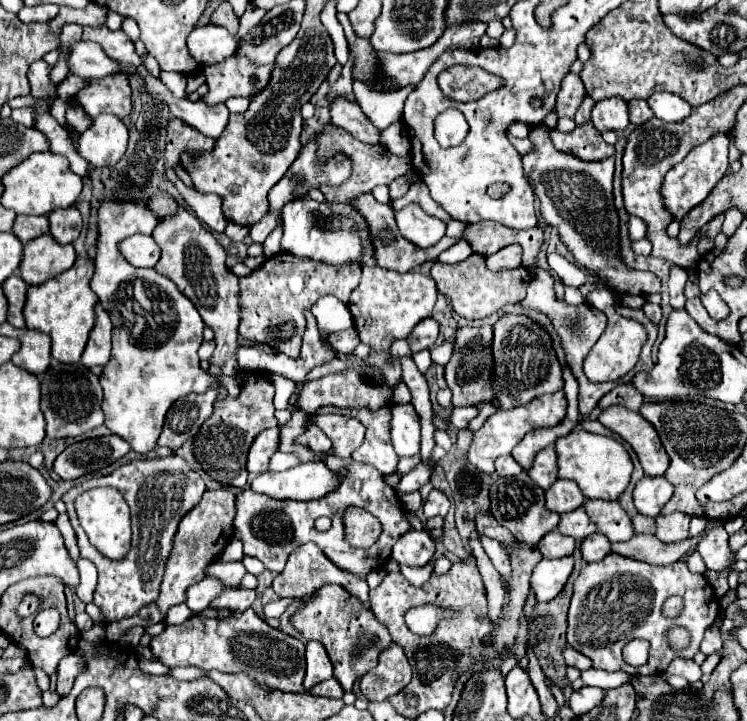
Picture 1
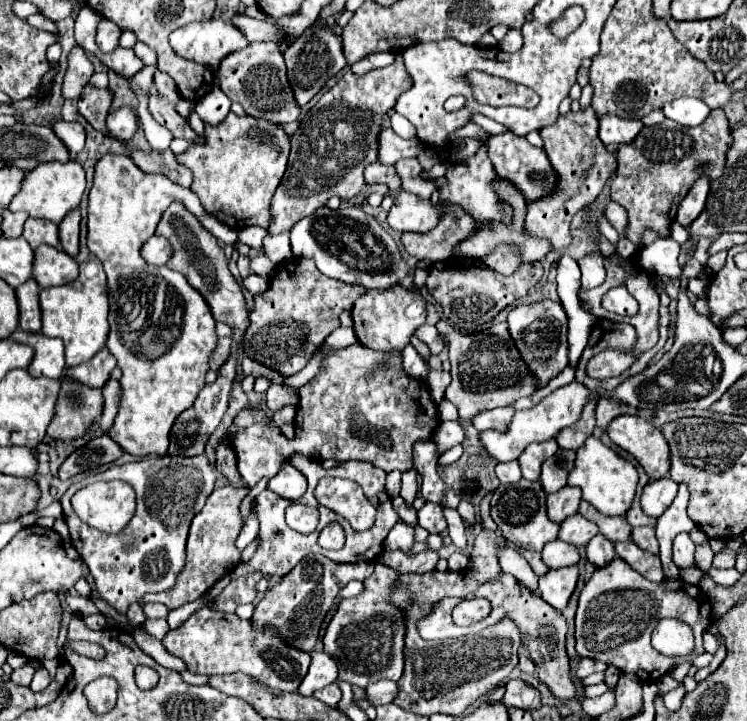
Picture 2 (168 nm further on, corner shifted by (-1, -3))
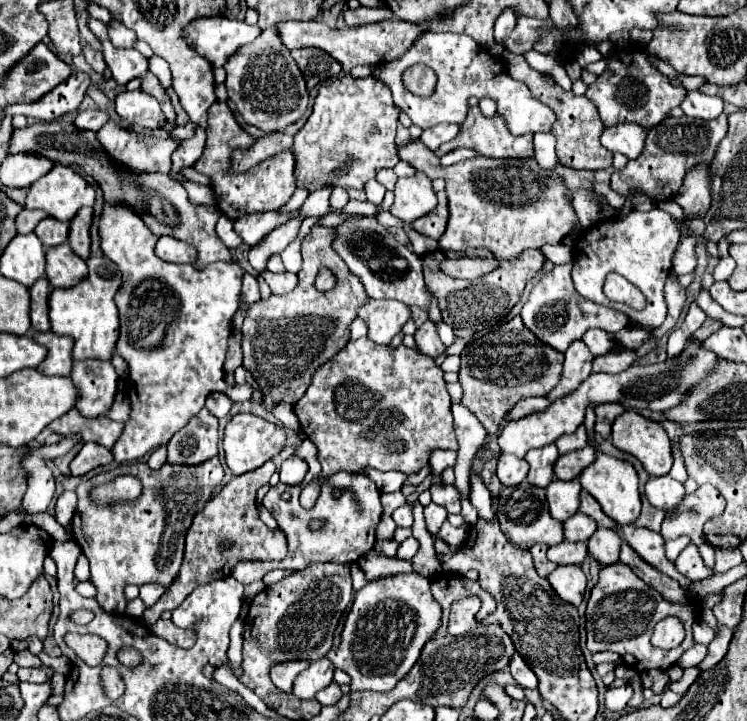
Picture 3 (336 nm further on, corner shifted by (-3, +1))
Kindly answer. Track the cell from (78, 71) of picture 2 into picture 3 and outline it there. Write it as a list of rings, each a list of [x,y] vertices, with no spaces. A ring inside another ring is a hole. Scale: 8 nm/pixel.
[[[72,73],[70,79],[54,87],[50,95],[44,95],[34,103],[10,105],[6,109],[6,115],[24,115],[24,117],[34,117],[38,121],[56,121],[66,113],[78,111],[80,103],[84,101],[88,85],[90,85],[90,77],[86,73]]]

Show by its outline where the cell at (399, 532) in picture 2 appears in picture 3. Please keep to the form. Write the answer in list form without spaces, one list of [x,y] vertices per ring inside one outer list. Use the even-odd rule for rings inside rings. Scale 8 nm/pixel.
[[[402,505],[392,513],[392,519],[396,521],[398,527],[412,527],[412,507]]]

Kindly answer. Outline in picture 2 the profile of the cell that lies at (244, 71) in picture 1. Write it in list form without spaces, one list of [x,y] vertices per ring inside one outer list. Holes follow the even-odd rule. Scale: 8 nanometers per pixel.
[[[254,41],[248,47],[228,55],[220,63],[216,71],[216,79],[218,79],[218,87],[232,101],[240,103],[248,115],[254,115],[254,117],[260,117],[278,125],[286,125],[298,119],[300,107],[296,105],[292,89],[286,79],[284,57],[280,59],[280,63],[276,63],[276,49],[280,47],[272,41]]]

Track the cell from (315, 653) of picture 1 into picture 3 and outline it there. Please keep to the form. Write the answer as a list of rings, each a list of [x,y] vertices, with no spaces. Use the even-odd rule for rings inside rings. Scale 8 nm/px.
[[[326,657],[310,663],[310,667],[302,671],[294,681],[294,695],[298,699],[314,699],[314,695],[320,689],[332,683],[332,675],[334,675],[334,667]]]

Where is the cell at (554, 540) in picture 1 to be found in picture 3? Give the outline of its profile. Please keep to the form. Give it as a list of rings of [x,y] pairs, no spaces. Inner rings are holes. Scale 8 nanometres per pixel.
[[[560,543],[548,549],[548,559],[556,565],[582,565],[584,557],[588,555],[586,543]]]

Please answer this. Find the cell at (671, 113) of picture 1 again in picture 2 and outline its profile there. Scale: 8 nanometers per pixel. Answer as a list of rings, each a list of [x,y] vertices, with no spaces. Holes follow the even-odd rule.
[[[680,97],[680,99],[672,101],[672,103],[666,103],[662,107],[662,111],[664,111],[664,115],[668,119],[672,119],[672,121],[684,125],[684,127],[696,127],[706,119],[710,107],[704,105],[700,99]]]

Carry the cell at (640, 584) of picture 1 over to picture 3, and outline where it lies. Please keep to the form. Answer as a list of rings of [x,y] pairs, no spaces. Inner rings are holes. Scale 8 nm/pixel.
[[[624,563],[608,565],[600,571],[600,579],[594,585],[590,593],[590,601],[586,607],[586,633],[588,633],[588,649],[592,653],[596,651],[614,651],[618,653],[626,665],[630,665],[636,671],[650,671],[660,669],[666,671],[672,665],[678,663],[680,655],[688,651],[694,645],[692,637],[692,623],[698,615],[698,601],[692,601],[690,605],[674,605],[662,599],[658,591],[654,591],[650,585],[646,585],[630,567]],[[676,615],[686,629],[686,639],[680,643],[680,647],[674,647],[674,651],[664,651],[658,647],[652,647],[650,635],[654,625],[668,617]]]

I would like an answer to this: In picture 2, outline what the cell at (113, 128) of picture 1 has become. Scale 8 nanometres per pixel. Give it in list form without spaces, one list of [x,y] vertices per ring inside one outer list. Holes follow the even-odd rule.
[[[120,107],[108,113],[106,129],[114,139],[130,139],[136,131],[136,117],[128,107]]]

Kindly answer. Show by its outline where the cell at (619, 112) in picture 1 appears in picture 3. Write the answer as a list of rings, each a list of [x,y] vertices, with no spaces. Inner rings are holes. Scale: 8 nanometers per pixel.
[[[618,123],[602,133],[602,145],[612,153],[622,153],[628,159],[638,159],[644,149],[646,131],[636,123]]]

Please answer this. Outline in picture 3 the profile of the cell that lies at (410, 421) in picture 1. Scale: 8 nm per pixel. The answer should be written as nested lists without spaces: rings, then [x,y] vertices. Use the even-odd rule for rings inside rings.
[[[434,483],[430,487],[430,493],[432,493],[432,501],[440,507],[444,507],[448,513],[460,513],[460,499],[458,499],[458,493],[452,485],[446,485],[446,483]]]

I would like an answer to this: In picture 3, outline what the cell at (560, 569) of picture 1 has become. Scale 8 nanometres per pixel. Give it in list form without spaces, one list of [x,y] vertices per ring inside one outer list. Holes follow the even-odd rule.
[[[562,565],[554,573],[548,575],[554,591],[568,603],[580,605],[586,591],[586,575],[578,565]]]

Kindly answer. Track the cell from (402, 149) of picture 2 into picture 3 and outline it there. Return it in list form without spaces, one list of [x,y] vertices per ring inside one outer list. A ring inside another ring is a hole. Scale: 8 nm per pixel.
[[[422,141],[400,147],[398,155],[416,171],[426,173],[430,179],[440,177],[446,183],[450,217],[442,239],[438,239],[444,251],[488,247],[496,259],[512,259],[526,249],[538,249],[546,243],[558,245],[566,235],[580,231],[564,179],[556,171],[542,169],[534,157],[490,159],[476,155],[476,159],[442,167]]]

